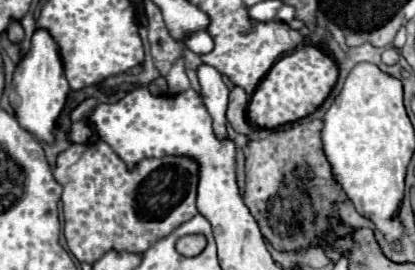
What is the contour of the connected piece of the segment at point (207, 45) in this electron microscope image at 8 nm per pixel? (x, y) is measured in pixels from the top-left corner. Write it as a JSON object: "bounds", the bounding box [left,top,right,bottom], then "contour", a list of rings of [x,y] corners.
{"bounds":[187,31,213,55],"contour":[[[201,31],[201,35],[193,35],[193,39],[189,39],[187,47],[193,51],[193,53],[199,53],[199,55],[205,55],[213,49],[213,39],[207,31]]]}

